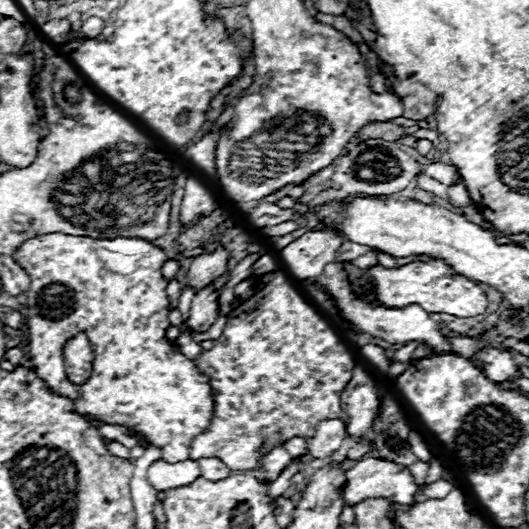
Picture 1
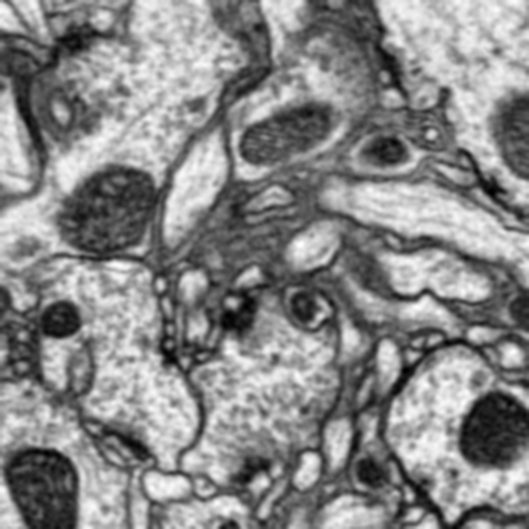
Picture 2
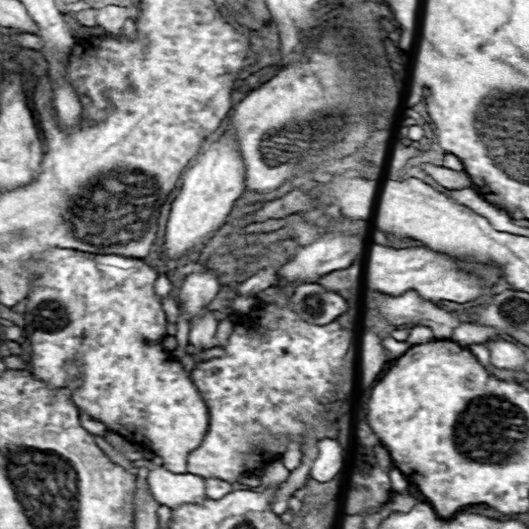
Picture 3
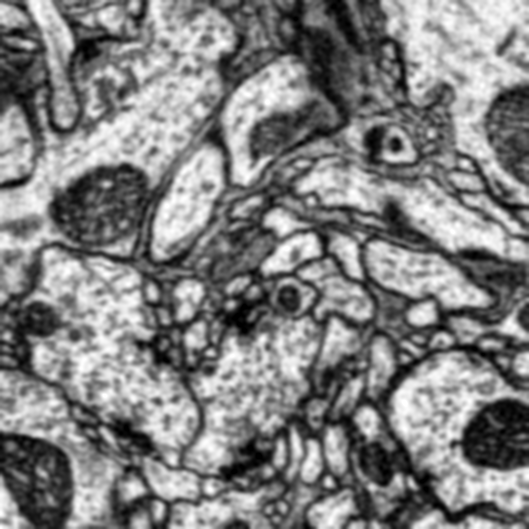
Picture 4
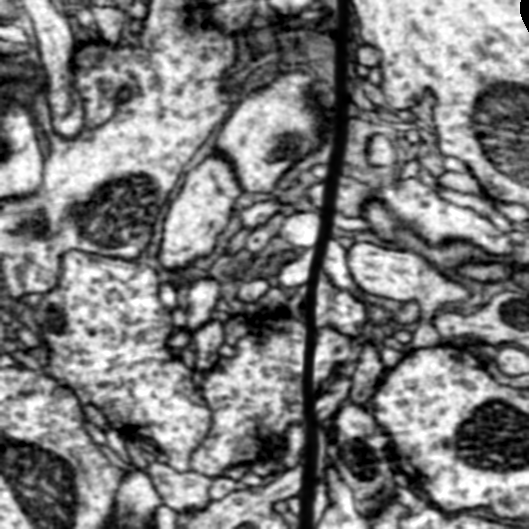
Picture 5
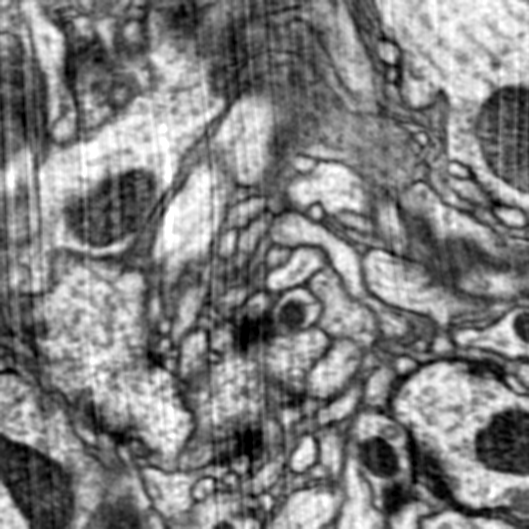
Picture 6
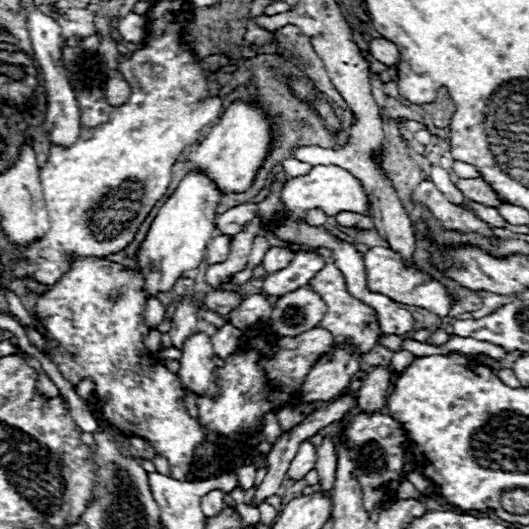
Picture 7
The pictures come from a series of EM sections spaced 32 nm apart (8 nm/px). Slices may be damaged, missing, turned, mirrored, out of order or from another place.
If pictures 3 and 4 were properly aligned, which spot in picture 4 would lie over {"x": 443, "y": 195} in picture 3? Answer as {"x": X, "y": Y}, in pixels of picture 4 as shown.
{"x": 456, "y": 198}

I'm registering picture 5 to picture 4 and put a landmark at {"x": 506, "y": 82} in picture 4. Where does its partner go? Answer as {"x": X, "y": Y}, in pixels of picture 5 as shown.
{"x": 489, "y": 82}

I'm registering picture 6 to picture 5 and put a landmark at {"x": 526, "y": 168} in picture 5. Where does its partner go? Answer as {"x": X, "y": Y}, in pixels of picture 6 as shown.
{"x": 523, "y": 172}

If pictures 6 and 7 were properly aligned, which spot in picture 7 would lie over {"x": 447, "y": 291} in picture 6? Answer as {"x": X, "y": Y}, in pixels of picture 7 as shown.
{"x": 448, "y": 284}

